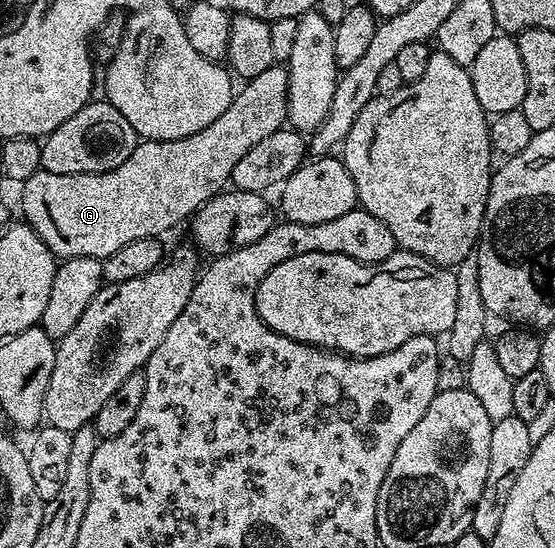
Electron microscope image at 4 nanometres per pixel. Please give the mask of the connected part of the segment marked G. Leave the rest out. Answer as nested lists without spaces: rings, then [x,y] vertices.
[[[275,66],[264,70],[264,74],[256,74],[256,78],[247,80],[241,85],[243,87],[242,93],[239,91],[233,97],[231,105],[228,106],[224,114],[221,114],[220,118],[216,118],[211,125],[205,126],[204,129],[197,131],[190,137],[176,138],[174,141],[143,139],[136,146],[136,150],[132,150],[132,154],[128,154],[128,158],[124,162],[120,162],[120,166],[116,166],[116,170],[93,172],[92,174],[76,174],[75,176],[72,174],[52,174],[45,170],[32,174],[32,178],[28,178],[20,188],[20,192],[22,192],[22,212],[26,215],[23,216],[25,223],[33,228],[34,233],[50,247],[51,252],[58,258],[68,256],[97,256],[105,258],[116,254],[116,250],[120,250],[120,246],[128,246],[128,242],[136,242],[136,238],[161,237],[163,235],[162,232],[176,227],[181,220],[183,222],[189,221],[200,206],[204,206],[211,198],[223,191],[231,183],[230,175],[236,166],[236,162],[240,162],[240,158],[244,158],[244,154],[248,154],[248,150],[252,150],[252,146],[256,146],[256,142],[268,138],[268,134],[272,134],[276,129],[283,127],[287,123],[286,99],[288,98],[288,76],[289,71],[282,66]]]

